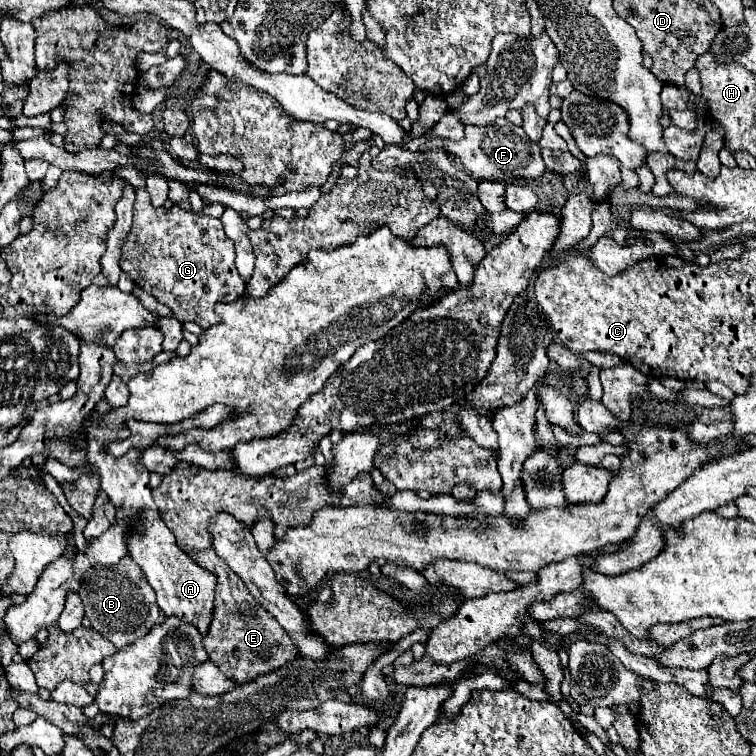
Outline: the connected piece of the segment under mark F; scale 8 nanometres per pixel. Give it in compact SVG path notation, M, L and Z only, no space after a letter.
M497 118L487 126L467 126L465 136L459 142L446 138L429 137L426 148L445 148L447 152L461 158L463 166L473 174L475 180L537 180L545 174L545 162L541 158L541 148L529 140L521 126L511 124L507 118Z

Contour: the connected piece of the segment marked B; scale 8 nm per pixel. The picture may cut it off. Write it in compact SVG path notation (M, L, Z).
M123 558L115 568L91 568L79 586L79 596L85 606L85 616L91 620L93 628L117 644L119 650L145 636L155 624L161 624L165 620L157 608L153 588L149 588L145 574L129 558Z

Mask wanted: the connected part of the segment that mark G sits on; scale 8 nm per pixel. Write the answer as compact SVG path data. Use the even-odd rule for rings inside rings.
M147 188L137 190L133 214L131 232L123 244L121 270L139 288L169 306L177 320L197 322L205 330L219 324L221 318L215 314L215 304L233 302L245 294L245 284L235 268L235 248L225 236L221 220L203 212L187 212L179 206L169 212L163 206L153 208Z

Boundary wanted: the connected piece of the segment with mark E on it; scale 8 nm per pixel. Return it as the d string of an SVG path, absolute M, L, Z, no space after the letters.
M211 548L193 550L187 554L193 558L193 562L197 566L215 574L217 582L219 582L217 592L215 592L217 608L213 612L211 628L209 628L207 636L203 638L203 646L209 654L209 660L213 664L217 664L217 668L225 676L229 676L229 680L233 680L237 686L241 686L249 680L255 680L261 674L281 668L285 662L299 656L297 646L293 644L293 640L285 632L285 628L281 628L281 624L277 624L277 620L273 620L273 616L269 616L269 612L265 612L265 608L261 608L261 604L257 604L257 600L253 600L247 586L241 582L241 578Z

